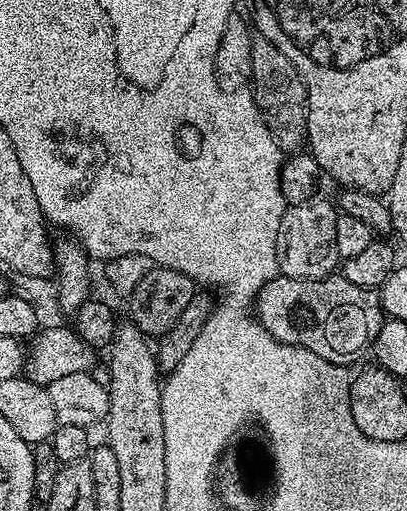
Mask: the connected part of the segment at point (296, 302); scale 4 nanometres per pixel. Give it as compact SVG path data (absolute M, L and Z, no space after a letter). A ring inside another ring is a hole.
M284 275L272 277L257 292L255 316L277 341L301 345L307 351L315 351L315 355L343 366L348 366L357 353L364 349L366 352L372 346L381 325L387 320L377 289L355 287L355 283L340 275L320 277L317 281Z

